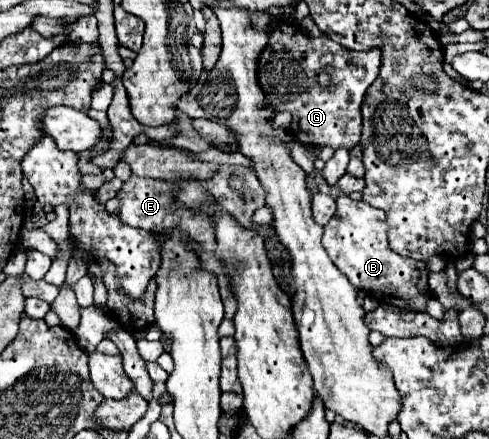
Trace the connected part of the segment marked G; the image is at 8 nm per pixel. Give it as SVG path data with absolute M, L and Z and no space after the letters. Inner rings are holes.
M278 23L270 31L270 41L258 61L258 81L276 113L288 111L294 115L290 131L304 145L328 145L332 149L354 147L362 133L360 103L366 89L378 77L380 51L348 51L340 43L322 37L308 37L298 25ZM326 71L336 83L334 89L322 89L316 83L316 73Z

